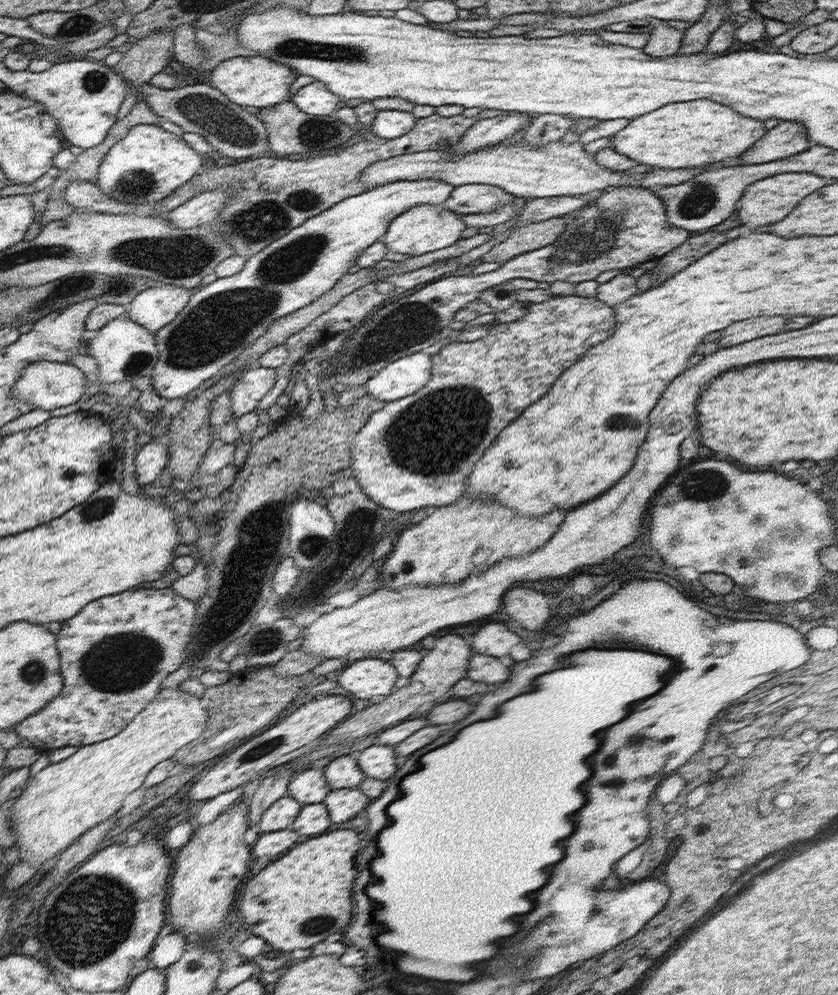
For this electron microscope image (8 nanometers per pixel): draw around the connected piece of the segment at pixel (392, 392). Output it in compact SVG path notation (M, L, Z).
M422 351L390 361L365 382L366 392L384 402L414 394L430 380L431 362L430 354Z

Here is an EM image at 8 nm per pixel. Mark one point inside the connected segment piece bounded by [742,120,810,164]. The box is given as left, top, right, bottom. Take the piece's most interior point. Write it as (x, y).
(788, 138)

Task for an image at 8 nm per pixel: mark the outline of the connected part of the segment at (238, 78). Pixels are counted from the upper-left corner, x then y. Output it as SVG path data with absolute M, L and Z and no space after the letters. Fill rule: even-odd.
M238 56L224 60L210 73L208 83L222 92L228 100L240 106L255 106L258 109L290 100L289 92L297 77L289 66L260 56Z

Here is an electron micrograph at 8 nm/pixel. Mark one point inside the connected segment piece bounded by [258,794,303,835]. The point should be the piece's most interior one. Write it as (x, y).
(281, 814)

